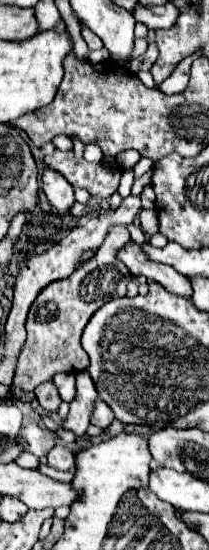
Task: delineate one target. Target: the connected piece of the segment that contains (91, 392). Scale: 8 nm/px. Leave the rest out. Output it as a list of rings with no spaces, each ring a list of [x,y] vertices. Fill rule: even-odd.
[[[87,371],[77,373],[77,395],[71,401],[69,415],[65,419],[65,429],[71,429],[77,437],[83,435],[89,427],[89,419],[91,419],[97,399],[99,399],[99,393],[95,389],[91,375]]]

